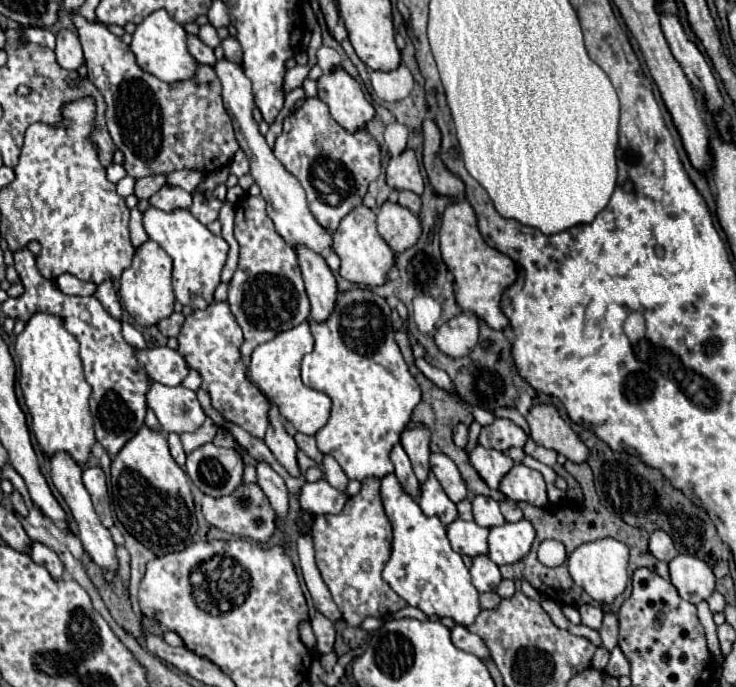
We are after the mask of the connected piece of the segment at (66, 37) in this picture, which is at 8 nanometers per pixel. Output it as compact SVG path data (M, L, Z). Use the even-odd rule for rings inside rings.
M59 30L55 54L57 54L57 62L61 64L61 68L69 72L75 72L83 64L83 50L81 50L79 38L77 34L69 30Z

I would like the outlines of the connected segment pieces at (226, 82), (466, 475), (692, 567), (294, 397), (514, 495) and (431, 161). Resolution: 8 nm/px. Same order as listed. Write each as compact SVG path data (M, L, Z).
M221 58L215 62L215 72L221 80L223 86L223 104L233 120L233 128L237 132L237 140L241 150L247 154L249 164L251 164L251 176L255 178L255 184L261 188L261 196L267 202L267 214L275 224L277 234L291 246L291 248L299 248L299 246L307 246L313 252L321 254L327 248L333 248L333 238L331 234L315 220L313 212L307 206L307 198L305 198L305 190L301 188L299 180L295 176L291 176L289 172L285 172L283 164L273 156L271 148L267 146L265 138L259 134L257 122L253 120L253 94L251 94L251 80L245 76L243 68L235 62L229 62L227 58Z
M399 330L399 332L395 332L395 342L399 344L399 348L401 348L401 354L403 354L403 358L405 358L405 362L407 362L407 366L409 366L409 372L413 374L413 378L417 380L417 384L421 386L421 392L423 392L423 398L421 398L421 402L417 404L417 408L413 410L413 414L411 414L411 420L409 420L409 424L407 426L411 426L411 428L415 428L415 426L425 426L429 432L431 432L431 452L437 452L437 450L441 450L443 454L447 454L455 464L457 464L457 468L459 468L459 472L461 472L461 476L463 476L463 480L465 480L465 484L467 484L467 490L471 492L471 494L481 494L481 496L492 497L493 500L497 500L497 502L503 502L505 500L505 496L499 492L499 490L492 490L483 482L483 478L477 474L477 470L471 466L471 462L469 462L469 456L465 454L465 450L459 450L455 444L453 444L453 440L451 440L451 430L455 428L455 424L459 424L459 422L463 422L465 426L471 426L473 424L473 414L471 414L471 410L461 402L461 400L457 400L457 396L455 394L449 394L447 390L441 390L441 388L437 388L431 380L427 380L417 368L415 368L415 362L413 362L413 352L411 352L411 344L409 344L409 338L407 338L407 332L403 332L403 330Z
M675 556L669 562L671 584L677 588L679 596L691 604L707 600L715 588L715 576L699 558L693 556Z
M305 320L299 326L279 332L273 340L257 346L251 354L251 364L249 364L251 380L261 388L261 392L279 408L279 412L301 434L315 434L319 428L325 426L331 412L329 396L315 392L301 382L299 366L303 356L309 352L313 352L313 336L309 330L309 322Z
M515 464L509 474L505 474L499 484L499 490L513 502L525 500L533 506L545 506L549 502L543 476L523 464Z
M423 120L423 166L427 170L427 178L431 186L443 196L457 196L465 190L465 184L453 176L439 160L441 134L433 120Z

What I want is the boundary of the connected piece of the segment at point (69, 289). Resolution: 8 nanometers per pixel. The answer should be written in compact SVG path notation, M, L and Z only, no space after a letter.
M61 274L55 280L55 284L63 294L73 294L73 296L93 296L97 290L97 286L93 282L83 282L83 280L75 278L73 274Z

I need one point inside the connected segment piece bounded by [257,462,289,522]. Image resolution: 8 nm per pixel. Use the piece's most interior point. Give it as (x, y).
(271, 483)

